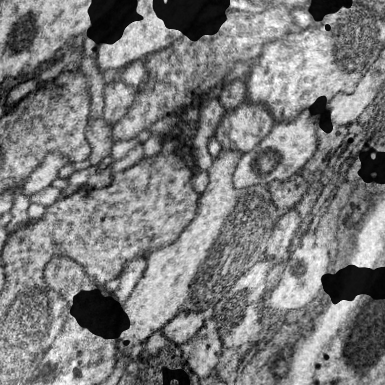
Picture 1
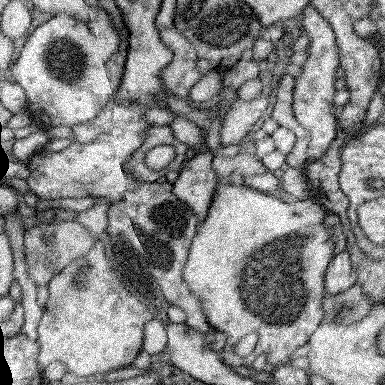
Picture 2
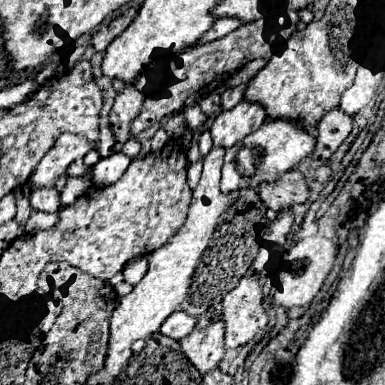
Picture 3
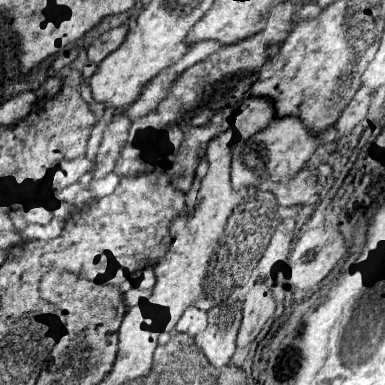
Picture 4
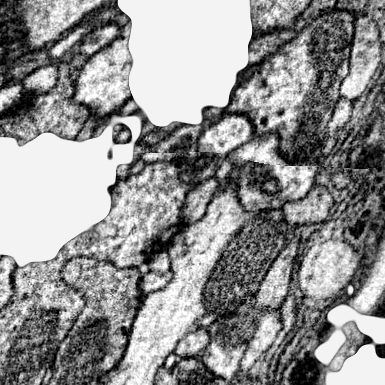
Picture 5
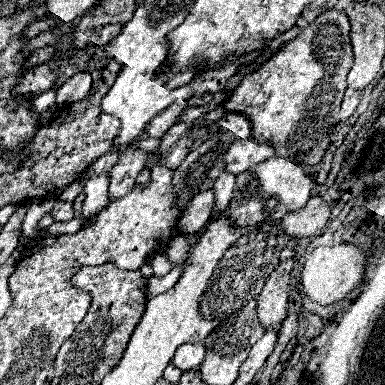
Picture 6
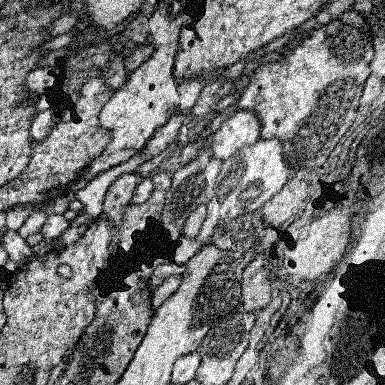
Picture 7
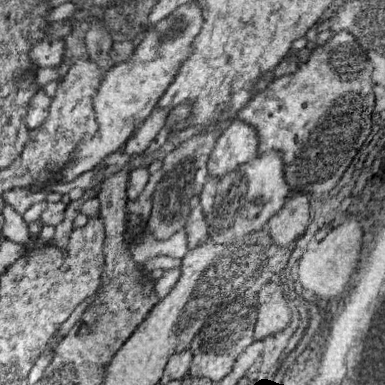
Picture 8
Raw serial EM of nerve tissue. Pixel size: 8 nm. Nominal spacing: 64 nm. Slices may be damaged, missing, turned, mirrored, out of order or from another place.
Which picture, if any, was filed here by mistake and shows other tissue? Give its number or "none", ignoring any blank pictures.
2

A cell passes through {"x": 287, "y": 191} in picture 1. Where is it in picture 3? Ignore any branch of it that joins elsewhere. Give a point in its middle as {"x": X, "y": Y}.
{"x": 291, "y": 192}

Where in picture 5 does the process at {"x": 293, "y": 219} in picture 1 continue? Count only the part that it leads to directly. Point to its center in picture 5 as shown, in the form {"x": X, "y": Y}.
{"x": 275, "y": 288}

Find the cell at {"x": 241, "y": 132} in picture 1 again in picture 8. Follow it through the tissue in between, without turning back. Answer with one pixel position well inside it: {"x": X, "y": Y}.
{"x": 238, "y": 143}

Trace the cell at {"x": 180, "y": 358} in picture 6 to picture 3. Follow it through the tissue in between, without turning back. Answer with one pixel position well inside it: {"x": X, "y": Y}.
{"x": 179, "y": 325}

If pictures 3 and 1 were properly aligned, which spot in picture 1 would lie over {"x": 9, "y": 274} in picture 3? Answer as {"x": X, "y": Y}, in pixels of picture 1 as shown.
{"x": 14, "y": 264}

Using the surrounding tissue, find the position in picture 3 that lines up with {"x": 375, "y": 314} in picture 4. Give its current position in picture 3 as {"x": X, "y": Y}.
{"x": 377, "y": 333}

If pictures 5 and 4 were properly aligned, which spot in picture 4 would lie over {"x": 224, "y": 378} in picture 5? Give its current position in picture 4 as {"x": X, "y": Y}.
{"x": 216, "y": 366}

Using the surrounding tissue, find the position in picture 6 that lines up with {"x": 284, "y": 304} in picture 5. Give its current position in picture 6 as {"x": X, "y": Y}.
{"x": 282, "y": 310}

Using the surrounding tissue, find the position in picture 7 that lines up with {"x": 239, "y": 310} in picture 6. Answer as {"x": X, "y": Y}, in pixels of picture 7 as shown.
{"x": 231, "y": 312}

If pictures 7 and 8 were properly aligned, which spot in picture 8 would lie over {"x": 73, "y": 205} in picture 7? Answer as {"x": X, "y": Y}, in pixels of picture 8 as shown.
{"x": 69, "y": 192}

